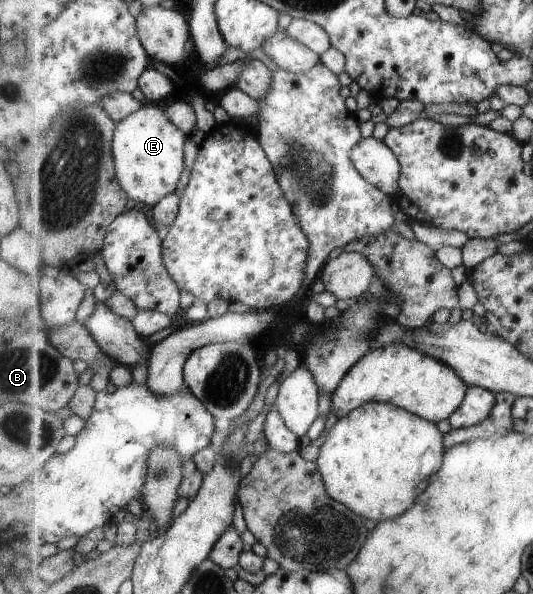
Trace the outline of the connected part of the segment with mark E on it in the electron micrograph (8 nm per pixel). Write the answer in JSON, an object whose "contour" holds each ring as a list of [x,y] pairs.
{"contour":[[[144,102],[132,115],[117,122],[113,156],[118,179],[136,205],[151,210],[163,197],[176,191],[185,166],[185,145],[190,139],[165,110],[165,103]]]}

